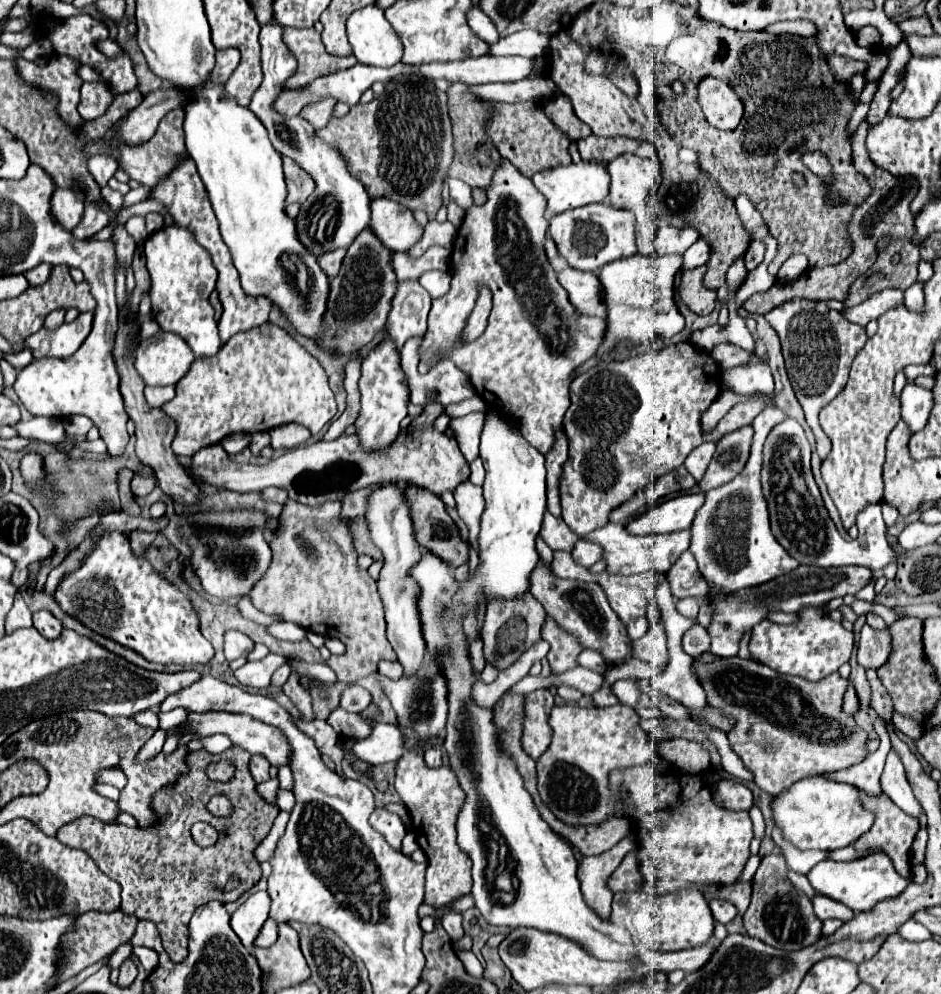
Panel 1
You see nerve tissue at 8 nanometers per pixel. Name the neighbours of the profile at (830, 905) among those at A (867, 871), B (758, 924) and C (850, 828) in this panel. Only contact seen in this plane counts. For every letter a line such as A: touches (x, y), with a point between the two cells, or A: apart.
A: touches (837, 901)
B: touches (814, 911)
C: apart

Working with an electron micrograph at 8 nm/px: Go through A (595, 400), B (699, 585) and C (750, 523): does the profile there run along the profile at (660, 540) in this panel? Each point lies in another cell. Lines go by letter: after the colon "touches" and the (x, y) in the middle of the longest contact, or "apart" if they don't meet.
A: touches (595, 529)
B: touches (678, 558)
C: touches (690, 538)

